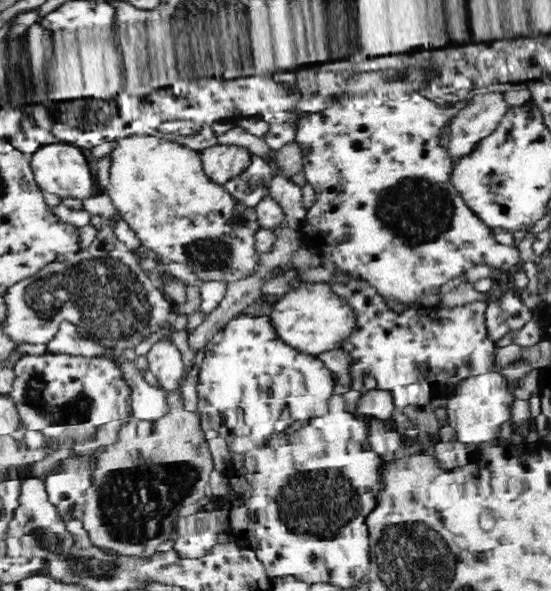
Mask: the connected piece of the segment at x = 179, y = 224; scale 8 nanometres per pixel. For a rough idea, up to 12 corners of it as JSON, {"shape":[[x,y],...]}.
{"shape":[[114,141],[105,194],[204,282],[249,276],[254,210],[199,153]]}

